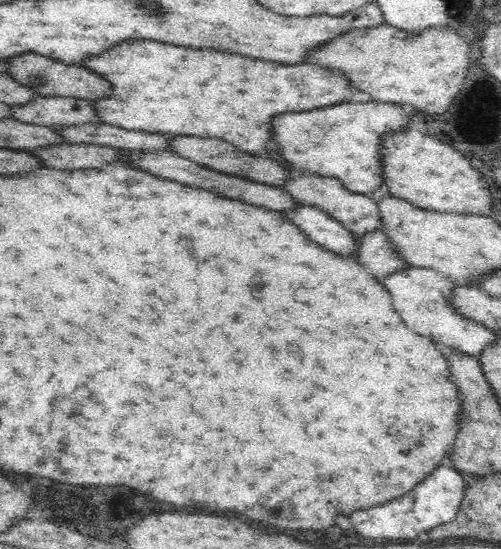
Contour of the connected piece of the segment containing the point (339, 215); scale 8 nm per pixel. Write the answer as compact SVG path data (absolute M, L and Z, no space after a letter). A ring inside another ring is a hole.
M310 175L300 179L288 179L281 185L283 191L288 193L296 203L314 206L325 211L331 218L344 226L352 234L363 236L371 231L379 229L379 217L377 217L377 203L367 194L352 193L346 191L334 177Z

